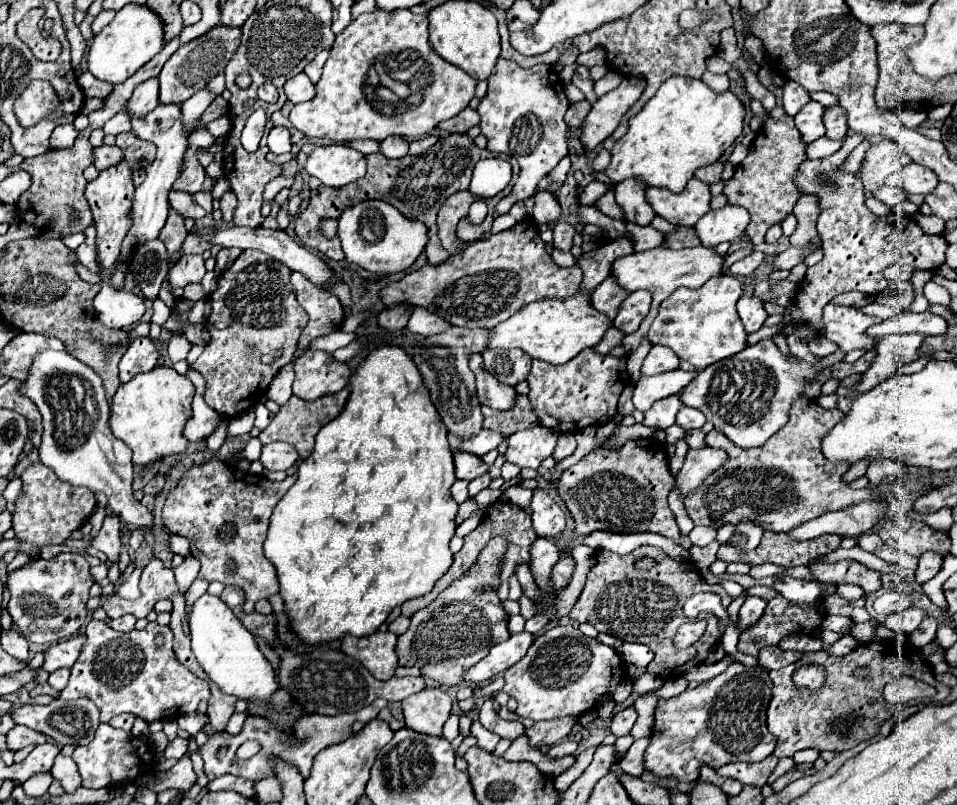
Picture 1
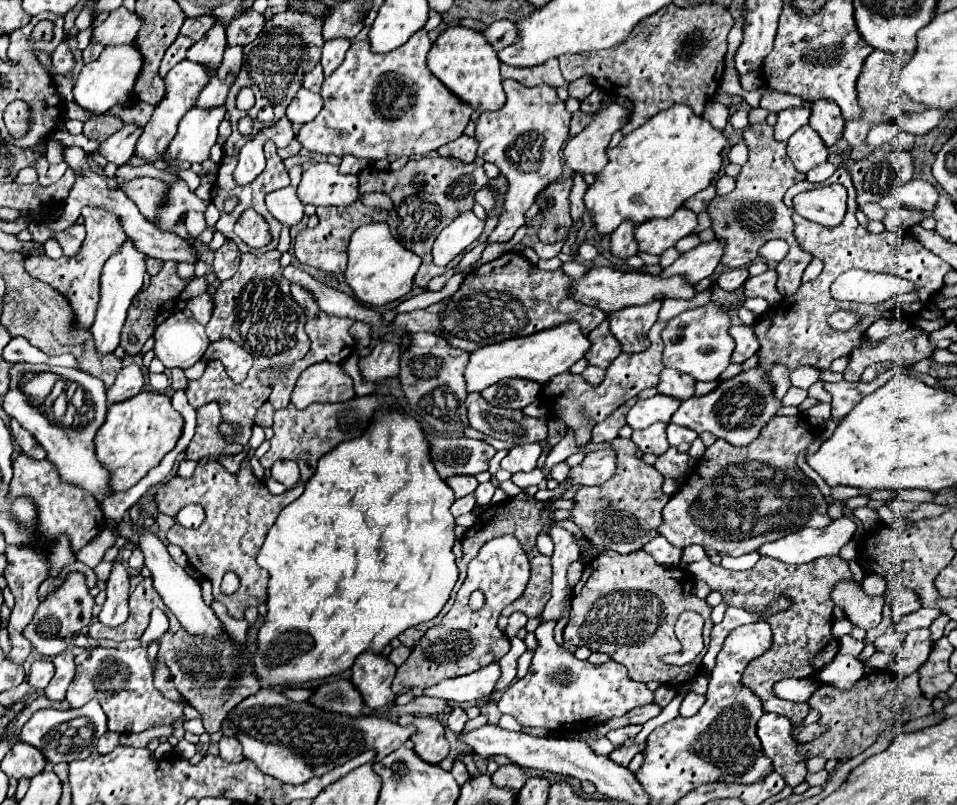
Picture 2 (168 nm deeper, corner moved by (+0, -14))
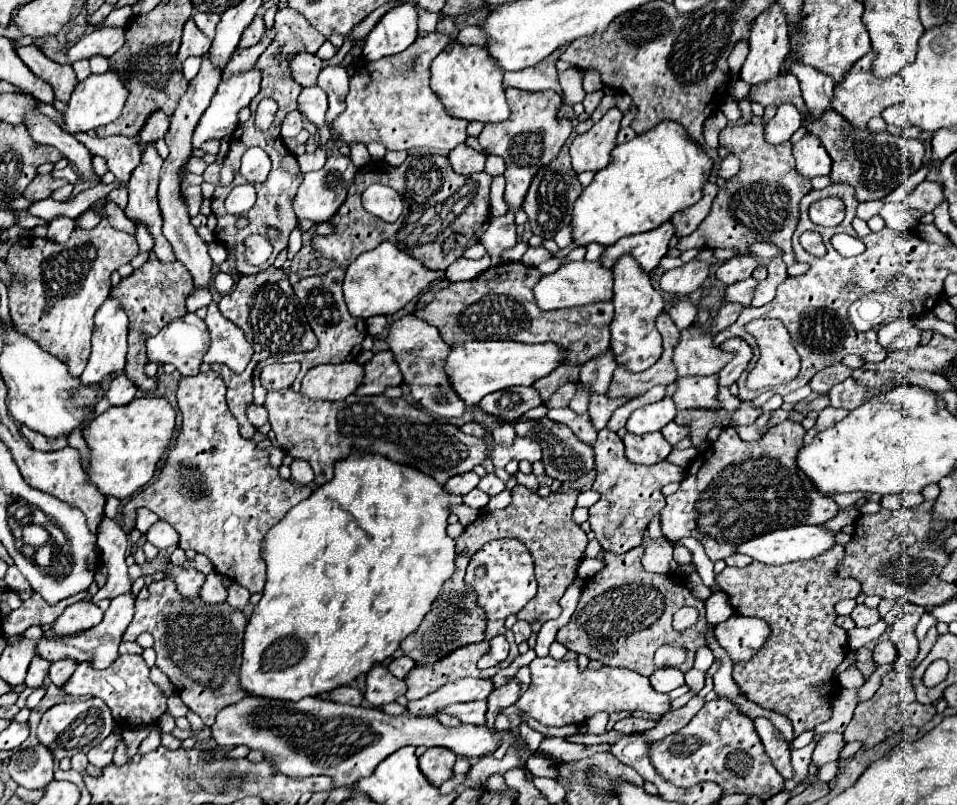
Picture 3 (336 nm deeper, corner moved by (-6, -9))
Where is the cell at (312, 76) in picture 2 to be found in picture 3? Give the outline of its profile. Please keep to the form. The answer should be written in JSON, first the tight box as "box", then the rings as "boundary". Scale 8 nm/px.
{"box":[292,54,324,86],"boundary":[[[298,54],[294,60],[292,60],[292,72],[296,76],[296,82],[300,82],[302,86],[316,86],[316,78],[322,70],[322,64],[324,60],[318,58],[316,54]]]}

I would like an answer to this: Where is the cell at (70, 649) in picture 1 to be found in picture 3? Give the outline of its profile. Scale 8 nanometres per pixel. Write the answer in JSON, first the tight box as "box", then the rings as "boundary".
{"box":[26,656,50,688],"boundary":[[[36,656],[28,668],[28,674],[26,674],[26,686],[30,688],[40,688],[42,682],[48,678],[48,670],[50,670],[50,660],[46,658],[40,658]]]}

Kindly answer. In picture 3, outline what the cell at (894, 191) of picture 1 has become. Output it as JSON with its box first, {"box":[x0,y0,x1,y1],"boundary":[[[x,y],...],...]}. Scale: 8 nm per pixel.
{"box":[856,200,882,220],"boundary":[[[874,200],[874,202],[860,202],[858,204],[858,210],[856,210],[856,216],[862,218],[862,220],[870,220],[874,214],[878,214],[878,210],[882,208],[882,200]]]}

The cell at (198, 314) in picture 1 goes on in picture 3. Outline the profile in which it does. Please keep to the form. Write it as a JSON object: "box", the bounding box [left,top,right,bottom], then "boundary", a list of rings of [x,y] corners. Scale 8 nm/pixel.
{"box":[146,312,210,376],"boundary":[[[188,312],[182,318],[172,320],[170,324],[166,324],[156,336],[152,336],[146,340],[146,348],[148,348],[148,360],[150,362],[158,362],[158,364],[174,364],[176,370],[184,376],[194,376],[200,372],[200,364],[204,354],[210,348],[210,334],[208,334],[208,326],[204,324],[202,318],[198,318],[196,314]]]}

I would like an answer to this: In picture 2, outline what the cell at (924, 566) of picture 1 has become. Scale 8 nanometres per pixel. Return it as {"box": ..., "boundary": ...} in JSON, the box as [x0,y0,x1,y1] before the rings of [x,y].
{"box":[892,589,920,625],"boundary":[[[904,589],[896,595],[896,599],[892,601],[892,625],[898,625],[898,619],[902,619],[902,615],[914,613],[920,609],[920,601],[918,595],[910,589]]]}

